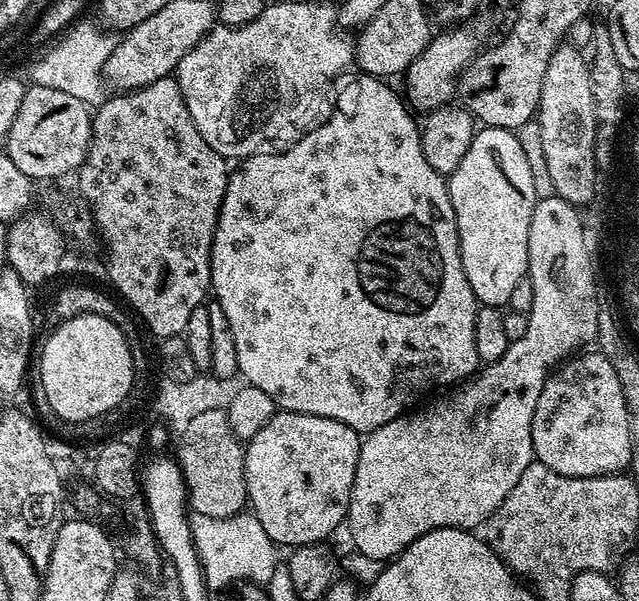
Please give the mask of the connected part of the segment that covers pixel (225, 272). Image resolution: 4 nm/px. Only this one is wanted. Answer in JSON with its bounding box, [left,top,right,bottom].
[210,74,480,434]

